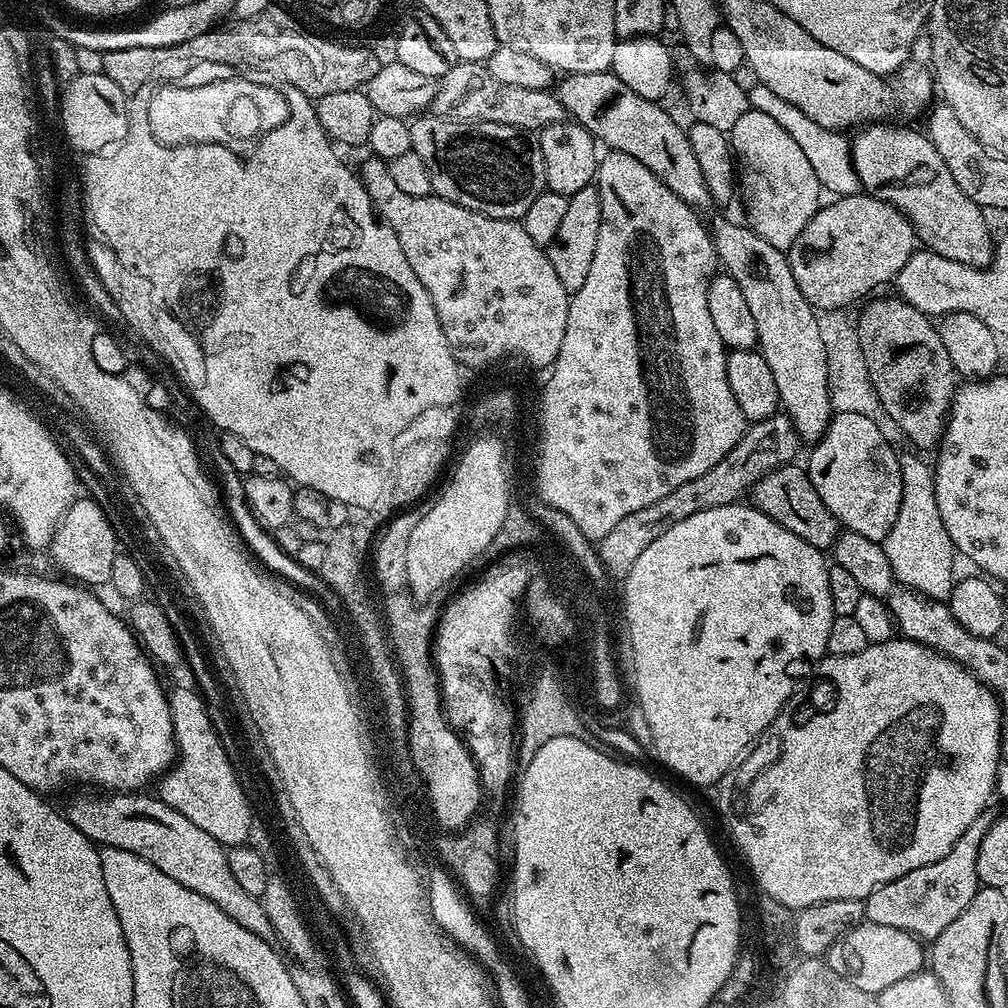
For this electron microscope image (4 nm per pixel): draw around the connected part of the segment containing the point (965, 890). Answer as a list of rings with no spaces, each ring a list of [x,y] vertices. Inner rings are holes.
[[[985,814],[974,818],[970,826],[966,826],[966,834],[954,842],[954,850],[946,854],[946,858],[938,858],[938,862],[930,862],[930,866],[918,866],[918,870],[910,870],[910,874],[902,874],[902,878],[894,878],[894,882],[881,884],[864,901],[864,914],[867,923],[878,926],[898,926],[898,930],[912,933],[921,942],[931,942],[970,906],[974,894],[981,887],[978,878],[978,846],[982,846],[982,838],[986,830],[990,830],[993,817]]]

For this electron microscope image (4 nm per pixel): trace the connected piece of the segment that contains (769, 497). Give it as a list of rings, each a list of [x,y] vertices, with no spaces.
[[[795,463],[785,464],[762,477],[752,488],[750,503],[752,507],[762,510],[762,514],[774,518],[778,526],[786,526],[790,534],[798,534],[798,538],[810,542],[810,546],[821,550],[831,549],[842,526],[836,521],[834,514],[826,510],[826,502],[818,498],[818,490],[814,490],[807,471],[803,467],[796,467]]]

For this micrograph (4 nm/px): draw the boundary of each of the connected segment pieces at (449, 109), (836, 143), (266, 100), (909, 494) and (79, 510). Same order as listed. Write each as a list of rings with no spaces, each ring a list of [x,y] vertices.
[[[458,62],[446,74],[439,77],[434,102],[430,109],[431,115],[441,116],[447,120],[461,120],[462,122],[498,122],[498,126],[519,128],[521,133],[539,133],[540,129],[567,119],[567,112],[562,102],[552,90],[526,90],[526,86],[510,86],[507,82],[498,82],[494,74],[484,64],[474,62]]]
[[[761,84],[754,86],[754,90],[750,90],[747,94],[748,103],[754,110],[758,110],[762,114],[770,114],[770,118],[781,122],[797,120],[800,123],[798,139],[802,147],[810,153],[816,177],[825,193],[832,192],[831,195],[837,197],[854,196],[861,191],[860,179],[852,165],[850,142],[843,131],[827,128],[826,126],[818,126],[818,122],[806,118],[802,114],[802,110],[798,110],[798,106],[790,106],[790,102],[778,98],[778,94],[773,94],[772,91],[766,90],[766,86]]]
[[[246,78],[240,80],[212,80],[209,84],[196,84],[193,88],[179,88],[176,84],[157,87],[154,98],[150,98],[148,107],[150,130],[154,138],[163,144],[227,144],[240,146],[247,140],[255,141],[270,130],[282,126],[288,117],[286,98],[270,86],[258,86]]]
[[[901,453],[900,469],[902,470],[902,506],[898,506],[898,522],[886,534],[882,541],[884,553],[890,562],[892,572],[899,583],[921,592],[931,600],[947,601],[952,594],[954,575],[958,553],[950,542],[950,534],[946,534],[946,526],[942,526],[942,518],[938,514],[938,502],[934,498],[933,469],[928,468],[914,456],[915,453]]]
[[[77,498],[69,506],[60,519],[60,525],[56,527],[56,533],[52,535],[51,552],[53,562],[65,572],[65,577],[84,586],[109,583],[110,570],[114,570],[114,558],[118,555],[118,541],[107,514],[95,499]]]

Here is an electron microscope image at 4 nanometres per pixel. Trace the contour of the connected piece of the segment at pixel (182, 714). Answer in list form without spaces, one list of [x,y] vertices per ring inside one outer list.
[[[192,686],[191,688],[171,689],[168,692],[168,705],[172,715],[172,733],[176,736],[176,759],[172,767],[159,777],[160,800],[166,802],[166,806],[178,810],[178,814],[186,814],[186,818],[190,818],[194,826],[202,826],[202,830],[206,830],[206,834],[210,834],[210,838],[214,838],[218,843],[225,846],[245,843],[253,830],[253,806],[244,792],[237,765],[232,765],[232,760],[228,757],[228,752],[224,749],[224,744],[220,741],[215,726],[212,725],[213,713],[205,703],[204,697]]]

